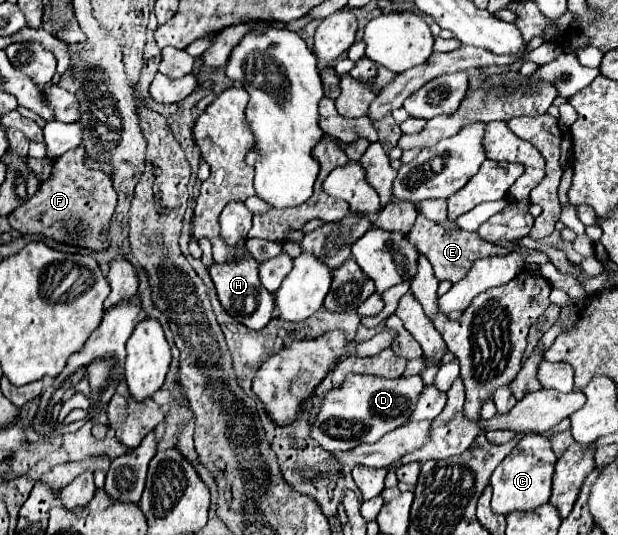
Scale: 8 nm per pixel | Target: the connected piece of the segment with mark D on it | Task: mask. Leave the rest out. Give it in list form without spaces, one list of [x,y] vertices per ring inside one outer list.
[[[349,373],[341,387],[331,389],[323,395],[321,409],[311,425],[311,437],[325,451],[351,451],[351,447],[363,443],[375,443],[385,433],[407,423],[409,415],[415,409],[417,395],[423,389],[421,375],[385,379],[379,375],[359,375]]]

